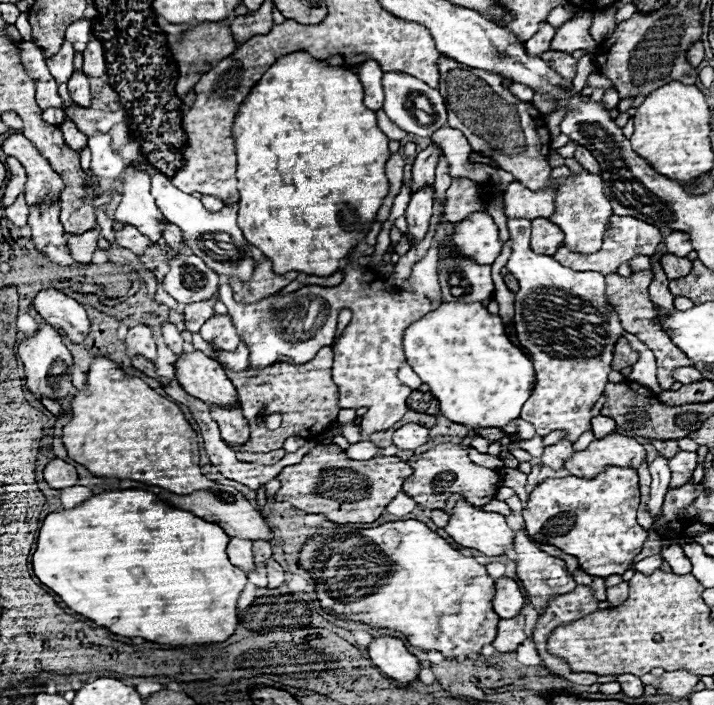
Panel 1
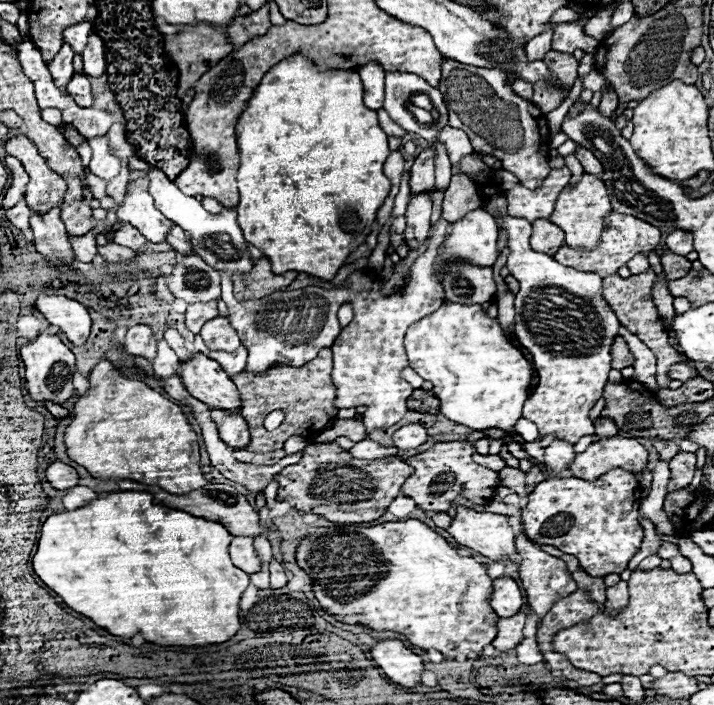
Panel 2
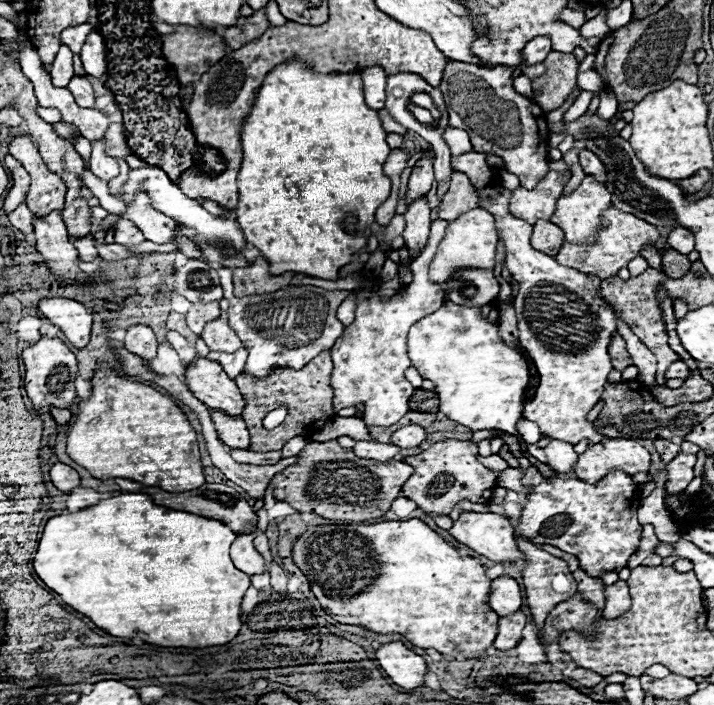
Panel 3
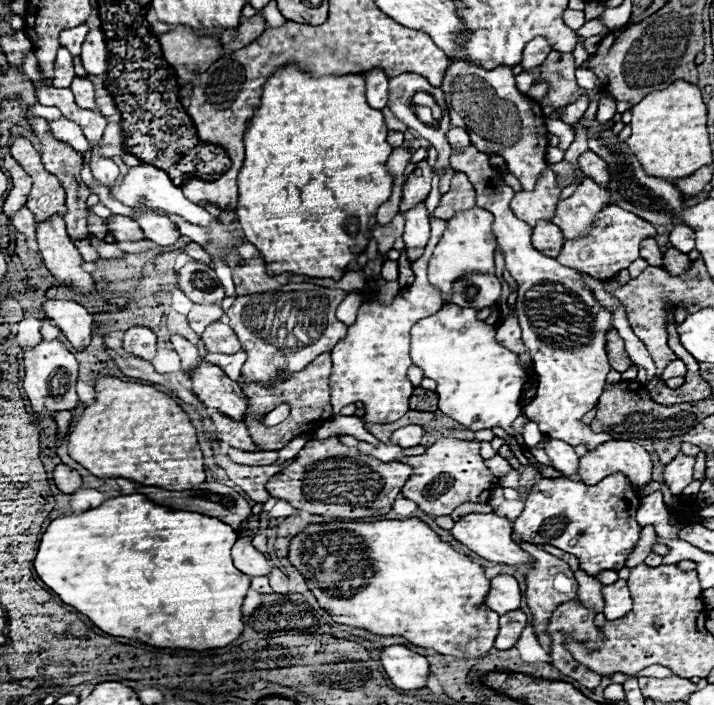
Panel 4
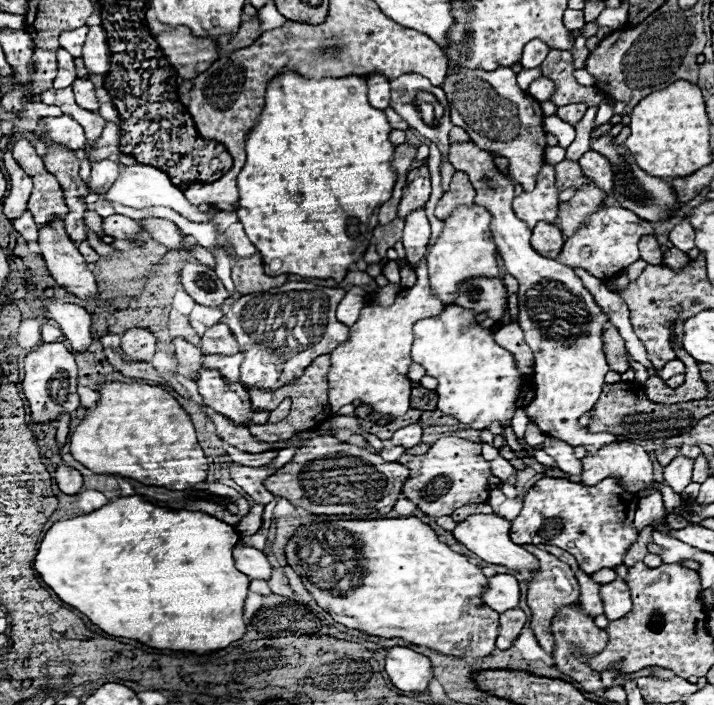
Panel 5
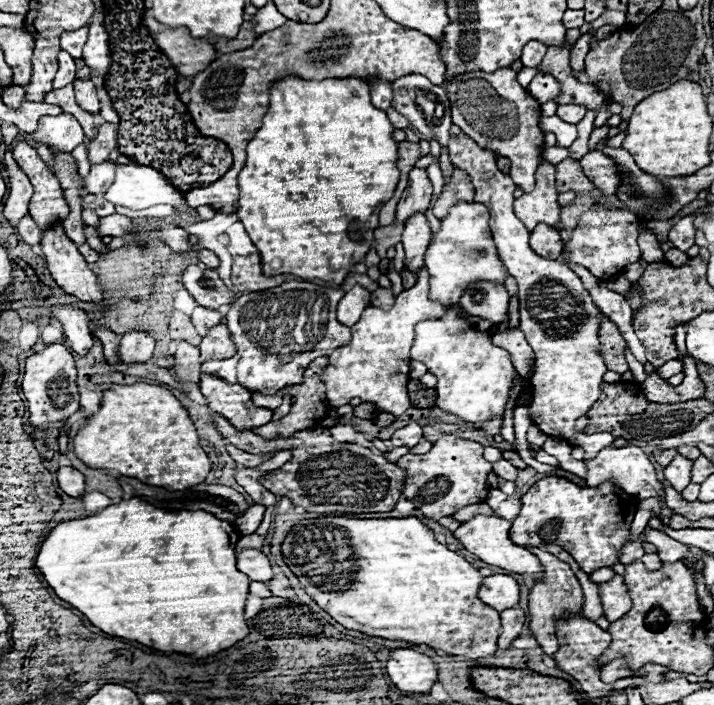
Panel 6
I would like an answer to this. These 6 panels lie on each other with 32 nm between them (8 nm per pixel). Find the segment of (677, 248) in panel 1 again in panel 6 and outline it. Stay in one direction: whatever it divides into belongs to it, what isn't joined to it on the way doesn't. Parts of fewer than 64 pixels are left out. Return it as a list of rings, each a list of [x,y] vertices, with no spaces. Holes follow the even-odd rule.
[[[694,214],[684,216],[682,220],[678,220],[674,224],[674,228],[670,230],[670,242],[686,252],[690,246],[694,246],[694,236],[696,236],[696,228],[694,228]]]

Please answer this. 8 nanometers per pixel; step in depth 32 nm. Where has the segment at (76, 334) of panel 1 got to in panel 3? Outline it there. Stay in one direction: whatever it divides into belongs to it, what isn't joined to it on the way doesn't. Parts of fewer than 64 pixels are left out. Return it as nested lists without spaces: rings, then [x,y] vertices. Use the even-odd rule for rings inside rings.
[[[44,298],[40,300],[40,312],[62,328],[74,348],[84,348],[90,342],[92,314],[88,314],[80,302],[68,298]]]

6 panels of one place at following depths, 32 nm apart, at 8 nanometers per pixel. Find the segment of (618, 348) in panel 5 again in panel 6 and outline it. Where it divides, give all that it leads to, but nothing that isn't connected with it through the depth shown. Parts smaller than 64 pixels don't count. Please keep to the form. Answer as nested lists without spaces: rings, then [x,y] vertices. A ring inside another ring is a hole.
[[[602,316],[600,328],[598,328],[598,336],[600,336],[598,346],[600,346],[600,352],[602,352],[606,368],[612,370],[612,372],[624,374],[628,370],[626,358],[624,358],[624,346],[626,346],[626,342],[620,336],[616,324],[610,322],[606,316]]]

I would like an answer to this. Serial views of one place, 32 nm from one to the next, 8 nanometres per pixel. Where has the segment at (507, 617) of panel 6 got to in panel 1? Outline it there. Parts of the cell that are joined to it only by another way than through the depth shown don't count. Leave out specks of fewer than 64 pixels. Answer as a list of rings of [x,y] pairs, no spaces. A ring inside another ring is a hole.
[[[518,614],[518,616],[510,618],[510,620],[500,620],[498,622],[498,636],[492,642],[492,646],[498,652],[512,652],[524,640],[526,640],[526,636],[524,636],[524,616]]]

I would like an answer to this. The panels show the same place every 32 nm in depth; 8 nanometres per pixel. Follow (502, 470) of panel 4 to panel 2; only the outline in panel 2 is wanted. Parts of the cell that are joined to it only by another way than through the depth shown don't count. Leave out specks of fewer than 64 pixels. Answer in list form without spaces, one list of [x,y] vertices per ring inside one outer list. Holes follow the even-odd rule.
[[[474,454],[474,460],[476,460],[478,464],[482,464],[482,466],[486,466],[486,468],[494,470],[494,472],[500,472],[502,468],[506,468],[506,462],[504,462],[500,456],[492,456],[492,454],[488,454],[488,456]]]

